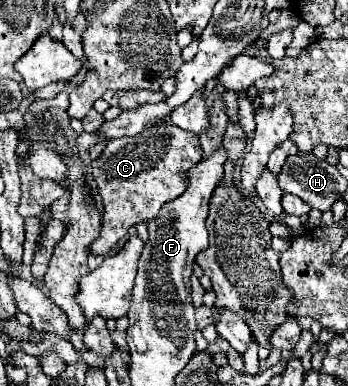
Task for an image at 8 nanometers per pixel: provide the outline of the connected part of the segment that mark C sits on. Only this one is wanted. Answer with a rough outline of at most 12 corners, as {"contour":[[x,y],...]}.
{"contour":[[169,122],[91,162],[105,214],[89,252],[185,192],[199,136]]}

